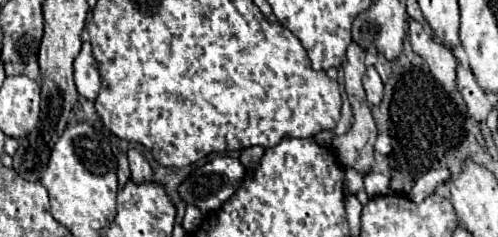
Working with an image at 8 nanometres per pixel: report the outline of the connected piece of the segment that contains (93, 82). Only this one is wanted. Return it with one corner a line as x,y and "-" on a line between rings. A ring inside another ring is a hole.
90,41
82,43
80,55
74,59
74,81
82,97
96,101
100,91
100,73
98,73
98,63
92,55

